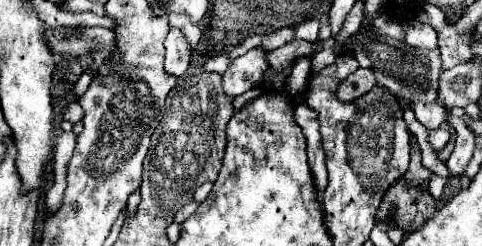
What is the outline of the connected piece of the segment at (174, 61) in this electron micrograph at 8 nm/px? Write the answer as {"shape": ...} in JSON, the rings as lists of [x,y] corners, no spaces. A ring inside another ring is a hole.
{"shape":[[[170,29],[164,47],[166,47],[166,61],[164,61],[166,73],[174,77],[182,77],[190,65],[190,53],[192,53],[192,47],[188,45],[182,31]]]}

